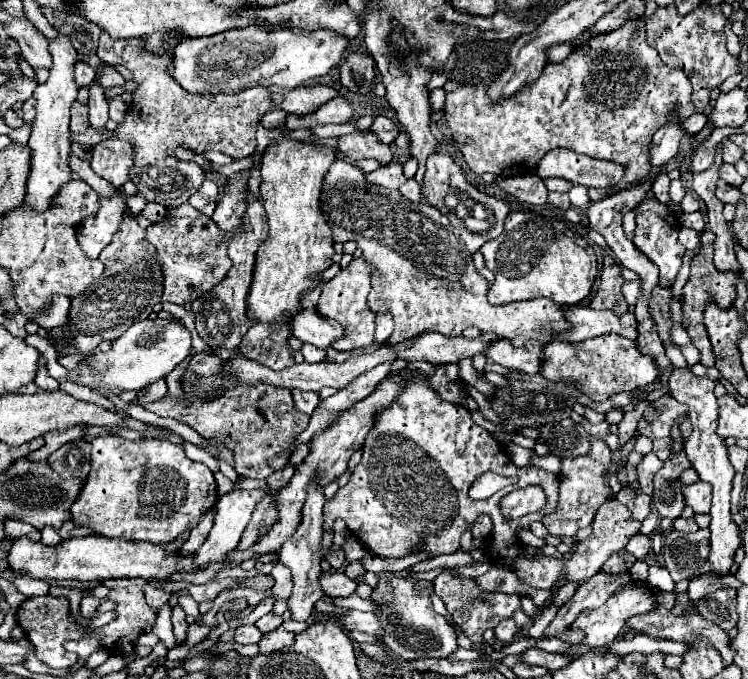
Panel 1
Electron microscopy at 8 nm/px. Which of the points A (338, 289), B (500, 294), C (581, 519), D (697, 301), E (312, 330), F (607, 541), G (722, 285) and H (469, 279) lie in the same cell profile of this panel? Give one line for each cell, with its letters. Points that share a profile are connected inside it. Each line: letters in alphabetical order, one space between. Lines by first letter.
A
B
C
D G
E
F
H

